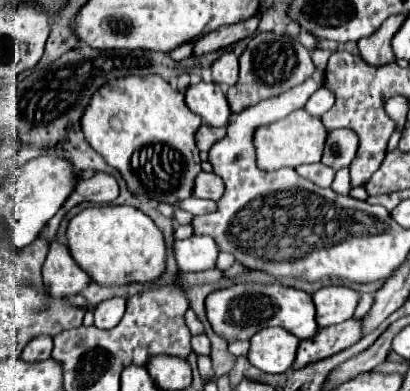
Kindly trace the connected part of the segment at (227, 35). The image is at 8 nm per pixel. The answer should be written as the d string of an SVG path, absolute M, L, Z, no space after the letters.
M253 18L253 20L241 22L241 24L235 24L235 26L229 26L229 28L219 28L215 32L195 40L193 56L217 52L217 50L221 50L225 46L231 46L231 44L247 38L247 36L253 36L253 32L257 30L257 24L259 24L259 18Z

